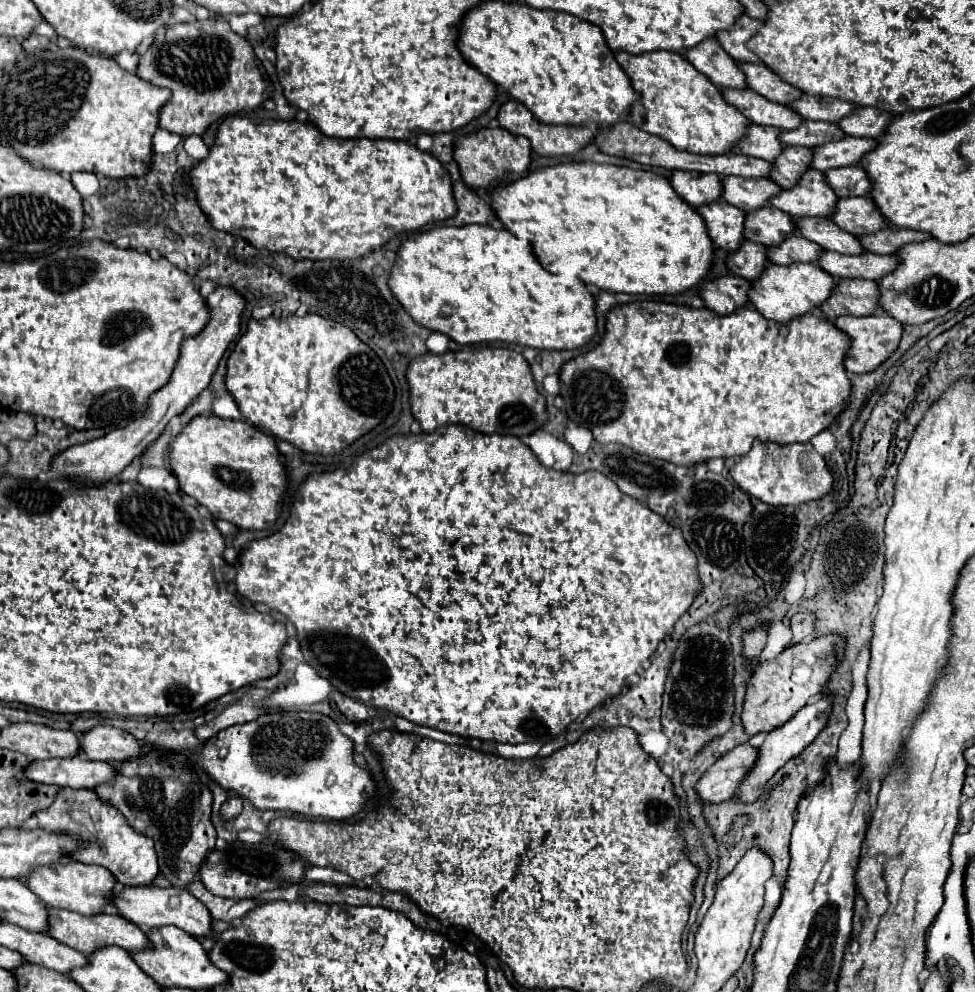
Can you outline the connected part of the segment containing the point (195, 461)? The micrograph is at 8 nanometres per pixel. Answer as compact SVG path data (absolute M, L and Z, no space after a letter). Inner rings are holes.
M216 415L194 417L180 435L170 443L170 467L180 481L180 489L204 505L216 519L226 519L240 529L266 529L272 527L280 513L282 501L288 491L288 473L284 457L272 435L262 433L248 421L222 419Z

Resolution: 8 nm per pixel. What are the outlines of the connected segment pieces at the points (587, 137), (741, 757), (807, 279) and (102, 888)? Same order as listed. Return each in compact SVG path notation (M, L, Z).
M506 101L500 107L498 113L498 123L502 129L512 131L514 135L522 135L532 143L532 149L542 155L542 157L572 157L576 153L580 153L586 145L590 145L594 141L594 133L590 131L590 127L552 127L552 125L544 125L540 121L534 119L534 115L520 103L520 101Z
M750 743L738 745L728 755L720 757L696 785L696 791L706 803L722 803L736 795L740 781L752 771L758 759L758 749Z
M774 263L764 269L758 281L752 283L752 305L766 317L778 323L804 317L818 311L838 287L838 279L826 273L816 263L792 263L792 267L776 267Z
M70 861L60 867L44 867L36 871L36 875L28 877L28 887L48 905L56 909L68 909L76 911L84 917L94 917L104 913L106 905L112 903L112 897L116 893L116 879L110 871L98 865L86 865L78 861Z

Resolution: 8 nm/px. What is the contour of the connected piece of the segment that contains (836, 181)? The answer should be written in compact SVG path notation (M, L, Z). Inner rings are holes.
M860 165L832 169L826 171L824 175L828 179L828 185L840 197L862 197L862 195L870 195L872 191L872 179L866 175L866 171Z

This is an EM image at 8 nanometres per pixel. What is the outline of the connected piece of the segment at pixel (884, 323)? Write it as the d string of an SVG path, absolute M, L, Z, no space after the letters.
M888 313L870 315L870 317L850 317L848 315L848 317L836 319L834 323L842 331L846 331L852 339L852 347L844 361L844 367L848 373L870 373L870 371L878 369L898 349L902 333L904 333L904 325L900 321L896 321L894 317L890 317Z

